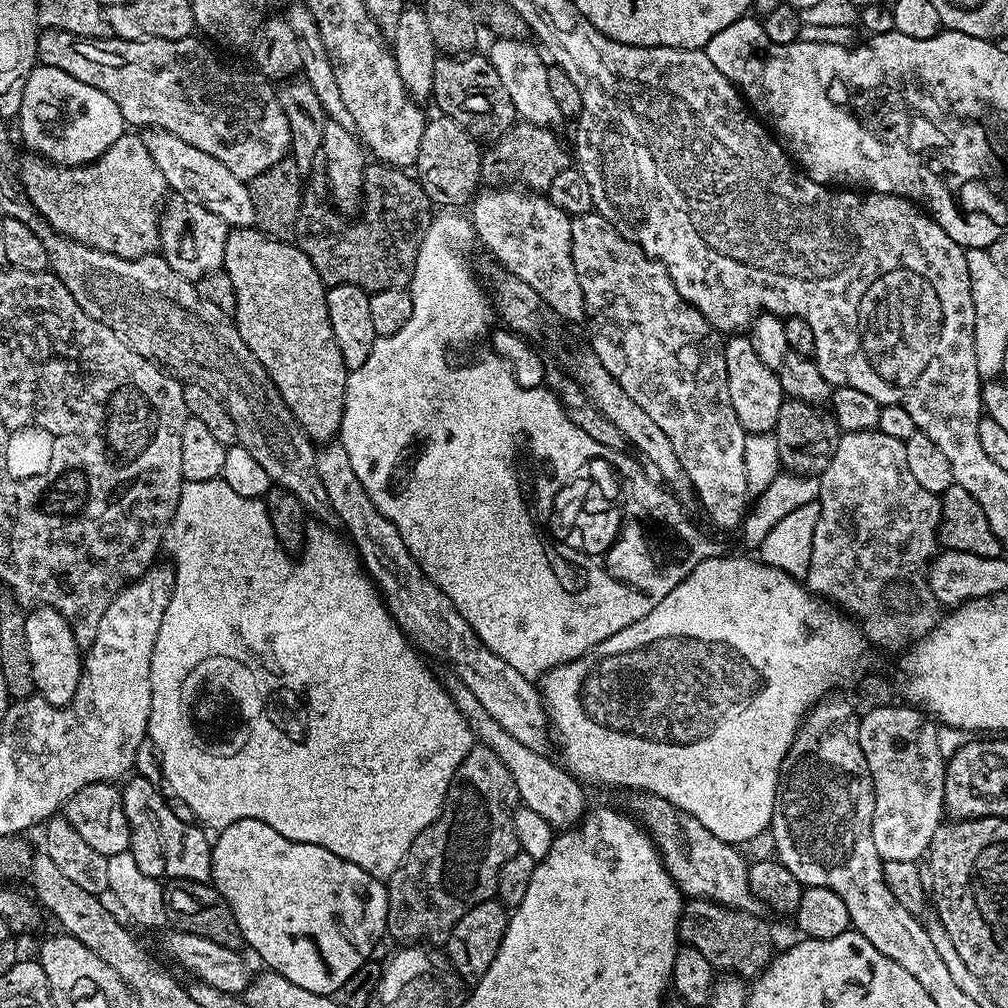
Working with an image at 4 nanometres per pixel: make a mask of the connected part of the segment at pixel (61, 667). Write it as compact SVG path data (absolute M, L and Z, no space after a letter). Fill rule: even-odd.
M36 606L25 618L27 649L30 652L30 662L33 663L33 678L35 695L46 698L56 708L64 708L72 703L74 690L78 690L80 670L82 667L82 649L76 645L74 634L58 614L58 610Z

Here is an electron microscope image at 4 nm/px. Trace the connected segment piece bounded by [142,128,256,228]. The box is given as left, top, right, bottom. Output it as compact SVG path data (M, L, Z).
M161 128L147 129L142 139L154 162L158 162L158 170L162 170L173 193L187 194L203 204L206 210L218 214L218 218L222 218L232 228L250 228L255 225L254 202L250 202L247 183L234 178L234 174L230 174L230 170L226 170L218 158L210 158L206 150L198 150L198 146L190 146L190 142L182 142L182 138Z

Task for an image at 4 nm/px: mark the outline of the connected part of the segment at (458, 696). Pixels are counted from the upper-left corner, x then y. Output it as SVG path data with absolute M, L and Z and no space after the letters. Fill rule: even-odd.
M449 675L447 679L447 695L452 697L462 718L466 718L473 737L483 747L494 750L494 754L498 754L502 766L506 766L506 770L510 774L515 795L520 795L519 803L523 807L534 810L534 814L538 814L538 818L542 818L547 824L552 825L553 829L567 830L576 827L586 815L586 807L584 808L585 785L573 776L567 767L561 766L559 763L556 765L548 757L542 756L544 754L537 749L522 746L522 742L518 742L518 738L513 738L506 730L502 730L502 726L498 726L498 722L494 722L494 718L490 718L490 713L482 707L482 702L478 702L478 698L474 698L474 694L470 690L470 686L466 686L466 682L462 682L453 675Z

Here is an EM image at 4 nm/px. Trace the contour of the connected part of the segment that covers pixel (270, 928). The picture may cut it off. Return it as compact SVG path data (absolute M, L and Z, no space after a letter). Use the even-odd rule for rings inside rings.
M246 818L231 824L229 828L219 829L217 838L212 844L212 879L211 883L228 900L230 910L234 910L234 918L240 927L240 934L245 945L249 944L260 955L265 969L276 972L282 978L294 982L294 986L302 986L302 990L310 990L314 994L335 997L340 987L358 970L358 966L369 963L373 959L372 951L380 939L385 939L388 930L388 890L383 880L377 880L362 866L354 866L354 862L346 862L346 858L338 858L338 854L330 854L322 846L314 846L306 842L294 842L290 838L282 838L274 826L266 826L266 822Z

